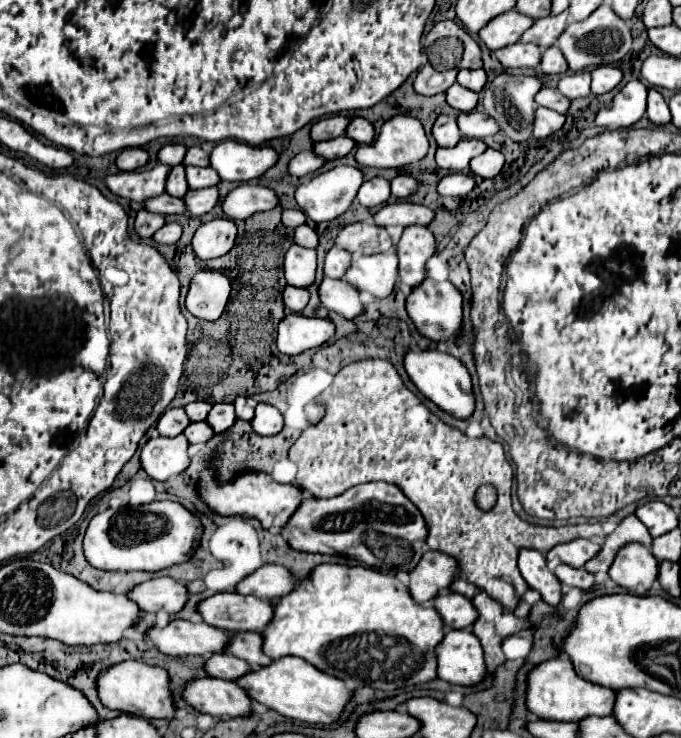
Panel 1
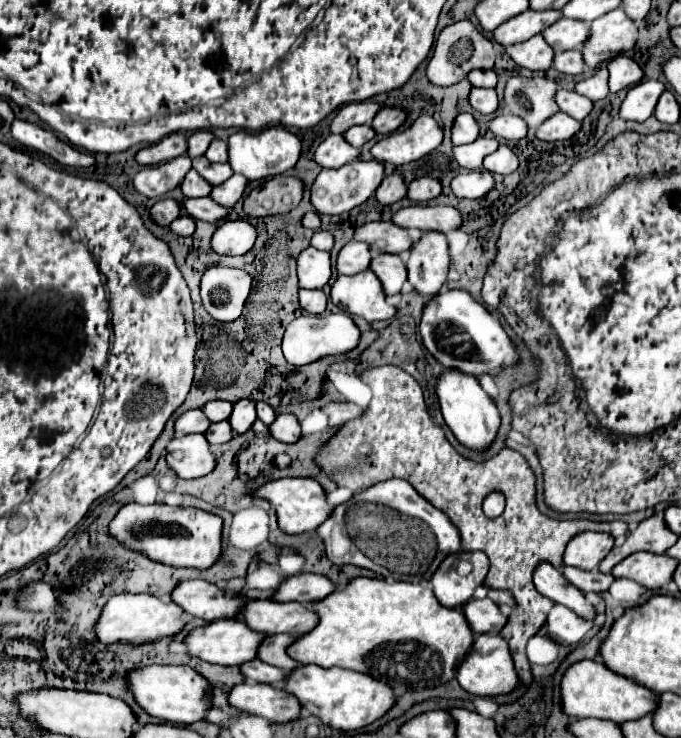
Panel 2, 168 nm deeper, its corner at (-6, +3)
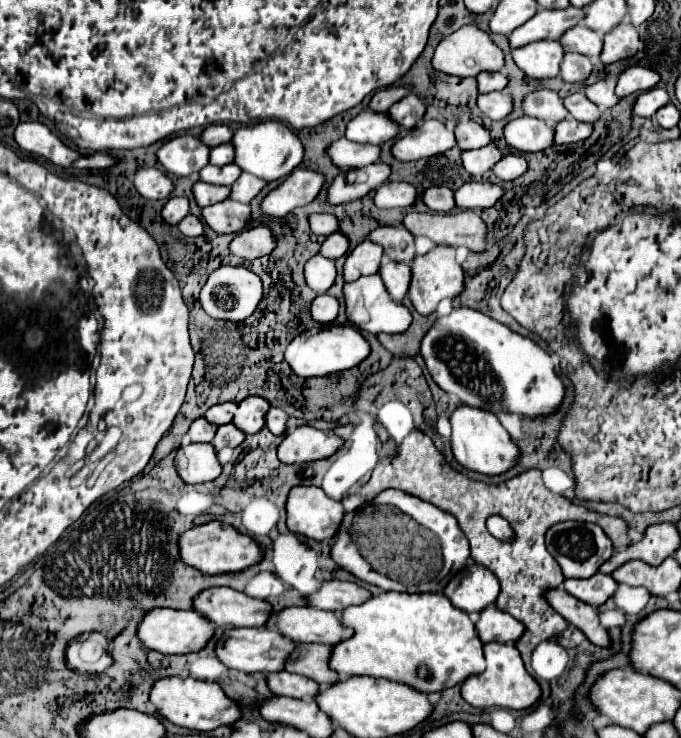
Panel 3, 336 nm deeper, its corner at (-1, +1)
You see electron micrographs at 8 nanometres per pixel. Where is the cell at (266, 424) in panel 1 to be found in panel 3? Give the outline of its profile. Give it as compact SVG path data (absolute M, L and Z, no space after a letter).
M302 425L294 429L292 433L286 433L280 447L278 447L278 459L282 463L312 463L320 459L332 457L338 449L344 447L344 439L340 437L328 437L324 431Z

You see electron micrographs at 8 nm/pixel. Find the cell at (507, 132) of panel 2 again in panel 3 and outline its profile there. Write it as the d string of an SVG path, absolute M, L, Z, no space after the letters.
M524 115L504 127L504 137L506 143L514 149L520 149L524 153L538 153L554 145L554 127L540 119Z

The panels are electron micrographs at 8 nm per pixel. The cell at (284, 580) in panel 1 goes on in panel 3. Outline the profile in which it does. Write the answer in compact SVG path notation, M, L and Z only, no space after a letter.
M324 581L322 589L308 597L308 603L318 607L318 609L342 613L344 607L366 603L370 597L372 597L372 593L364 587L358 587L356 583L350 583L350 581Z

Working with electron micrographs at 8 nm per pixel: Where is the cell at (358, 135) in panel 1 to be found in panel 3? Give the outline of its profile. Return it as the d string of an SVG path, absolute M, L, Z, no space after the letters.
M416 93L406 95L402 101L394 103L394 105L388 109L390 117L392 117L394 121L398 121L402 129L412 129L412 127L416 127L416 125L424 119L424 111L426 111L424 101L422 101L420 95L416 95Z

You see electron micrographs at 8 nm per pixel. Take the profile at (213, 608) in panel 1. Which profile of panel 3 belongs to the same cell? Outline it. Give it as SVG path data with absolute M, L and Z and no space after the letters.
M288 607L268 619L268 625L276 625L284 637L296 643L324 643L334 647L352 635L348 627L340 623L340 617L332 611L318 607Z

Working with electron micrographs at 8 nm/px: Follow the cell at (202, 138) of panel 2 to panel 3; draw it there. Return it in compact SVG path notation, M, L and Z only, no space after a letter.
M210 125L210 127L206 127L204 131L202 131L202 141L206 143L206 145L210 145L210 147L216 147L216 145L220 145L220 143L228 143L230 139L232 139L232 135L234 135L234 131L228 127L228 125Z

